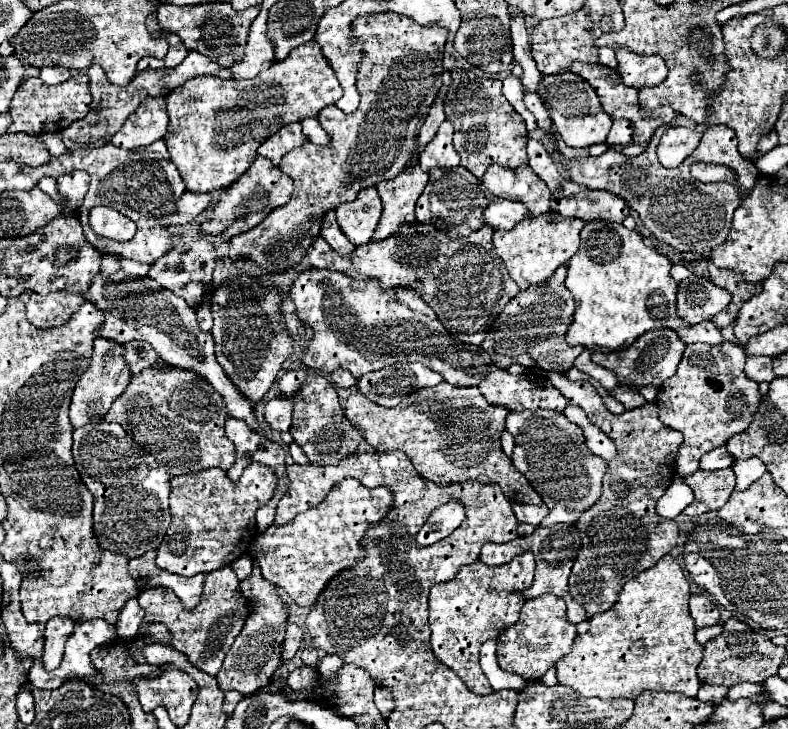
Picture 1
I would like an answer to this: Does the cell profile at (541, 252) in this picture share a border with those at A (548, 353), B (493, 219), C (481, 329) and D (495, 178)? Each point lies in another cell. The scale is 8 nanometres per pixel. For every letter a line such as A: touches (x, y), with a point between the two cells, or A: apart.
A: touches (546, 280)
B: touches (514, 226)
C: touches (503, 262)
D: touches (541, 214)

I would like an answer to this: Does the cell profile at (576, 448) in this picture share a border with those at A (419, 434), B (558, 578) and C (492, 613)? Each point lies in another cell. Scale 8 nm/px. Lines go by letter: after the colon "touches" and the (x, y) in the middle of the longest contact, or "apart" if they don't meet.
A: touches (526, 480)
B: touches (556, 524)
C: apart

